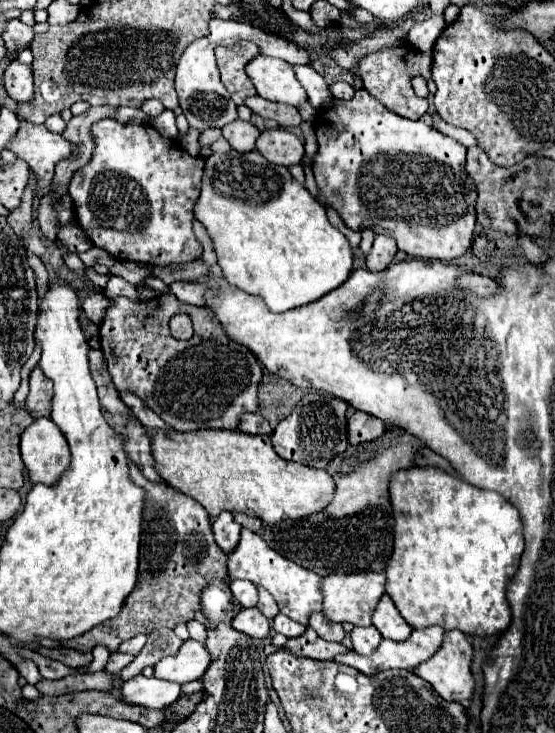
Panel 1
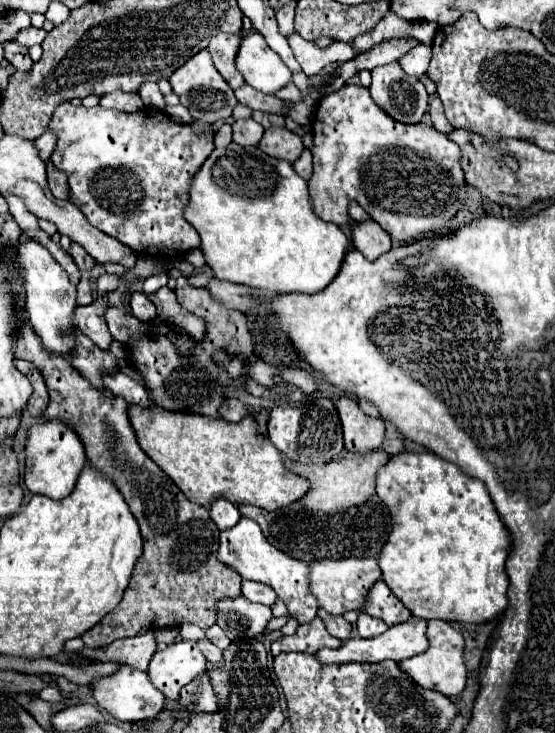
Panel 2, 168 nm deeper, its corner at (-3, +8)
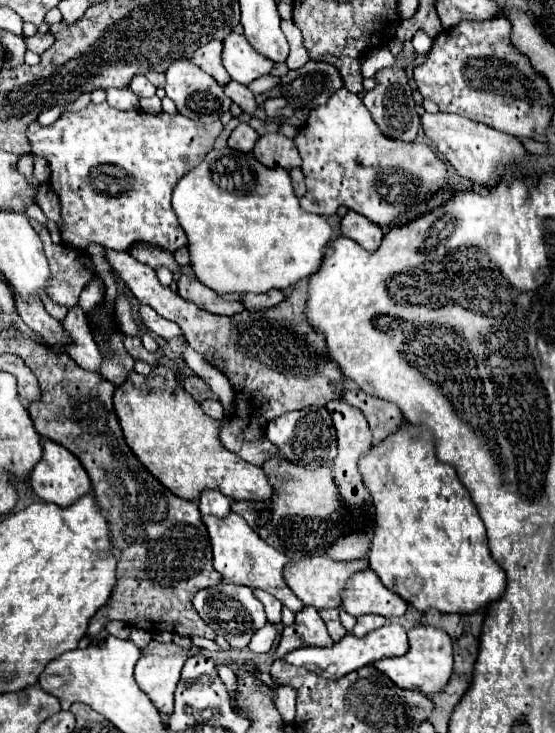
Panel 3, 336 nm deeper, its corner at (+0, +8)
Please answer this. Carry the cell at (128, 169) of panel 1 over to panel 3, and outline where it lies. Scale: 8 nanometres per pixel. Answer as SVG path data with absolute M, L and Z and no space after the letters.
M89 104L83 110L65 110L53 124L43 126L37 120L27 128L31 152L47 158L51 168L49 184L61 202L61 236L65 244L87 248L95 242L111 250L129 250L133 242L149 242L167 252L175 252L187 244L187 236L173 212L171 192L181 176L191 172L207 152L213 148L215 138L221 134L219 120L201 124L183 114L147 114L143 110L117 110L103 104Z

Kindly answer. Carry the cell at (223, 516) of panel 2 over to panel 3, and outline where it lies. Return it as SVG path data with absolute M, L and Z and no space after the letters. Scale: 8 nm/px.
M203 490L199 498L199 510L203 514L215 514L215 516L227 516L231 512L229 498L223 496L219 490Z

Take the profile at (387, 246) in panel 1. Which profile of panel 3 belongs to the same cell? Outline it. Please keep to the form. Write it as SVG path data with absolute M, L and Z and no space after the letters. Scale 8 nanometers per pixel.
M349 210L341 220L341 234L361 244L365 250L377 250L383 238L383 230L359 212Z

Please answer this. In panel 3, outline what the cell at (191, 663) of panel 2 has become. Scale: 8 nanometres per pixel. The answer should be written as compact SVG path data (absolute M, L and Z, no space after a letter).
M141 656L135 664L137 686L165 716L173 712L173 692L185 660L185 656Z

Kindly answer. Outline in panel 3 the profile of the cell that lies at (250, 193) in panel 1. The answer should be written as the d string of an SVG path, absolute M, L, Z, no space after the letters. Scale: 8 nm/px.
M229 148L211 150L197 168L177 182L173 190L173 210L187 234L191 268L197 280L217 294L257 294L269 292L271 288L285 290L319 270L323 248L331 240L327 220L301 210L287 170L265 168L251 154L239 154Z

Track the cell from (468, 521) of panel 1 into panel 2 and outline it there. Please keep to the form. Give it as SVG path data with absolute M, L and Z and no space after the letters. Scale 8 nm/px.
M402 452L378 470L376 492L390 510L392 532L378 554L382 580L406 604L416 618L446 620L464 624L490 622L506 612L508 576L504 564L512 552L512 534L506 530L486 486L466 476L456 464L432 452Z

